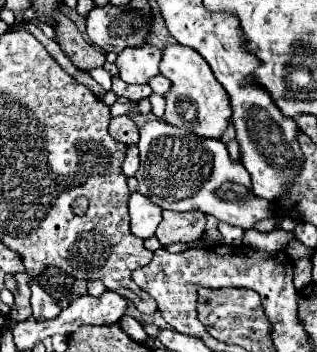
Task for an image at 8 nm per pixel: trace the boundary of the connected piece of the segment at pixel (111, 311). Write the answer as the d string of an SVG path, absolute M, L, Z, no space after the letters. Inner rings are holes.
M105 291L99 297L79 297L69 303L67 309L61 309L59 315L73 315L69 319L69 335L81 325L111 325L117 323L125 313L127 301L119 297L115 291Z

